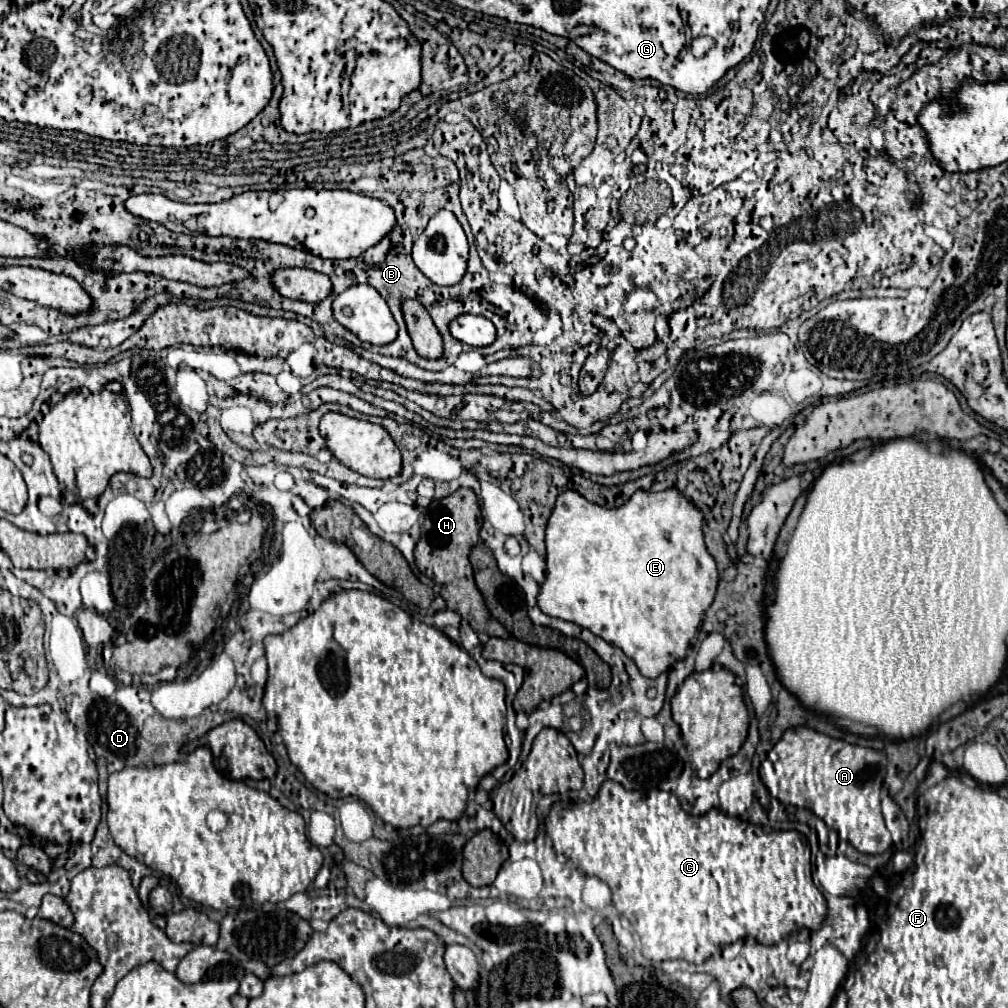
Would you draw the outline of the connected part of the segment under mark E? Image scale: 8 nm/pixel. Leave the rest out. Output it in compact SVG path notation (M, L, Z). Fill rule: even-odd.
M666 489L666 491L636 491L628 503L624 503L622 507L616 509L606 509L600 507L588 499L584 499L580 493L576 491L564 491L558 495L556 499L556 507L548 519L548 529L546 529L546 581L540 585L540 595L538 595L538 607L550 615L550 617L558 617L570 623L576 623L588 631L592 631L594 635L602 637L606 643L612 643L616 647L620 647L640 669L640 673L648 679L656 679L660 673L668 671L676 661L686 657L686 651L692 643L692 639L696 637L702 617L706 613L706 609L712 605L714 593L716 593L716 585L718 585L718 571L716 571L716 563L712 559L712 555L706 551L704 545L704 537L702 537L702 513L700 509L696 509L686 497L682 497L682 493L678 493L676 489Z

